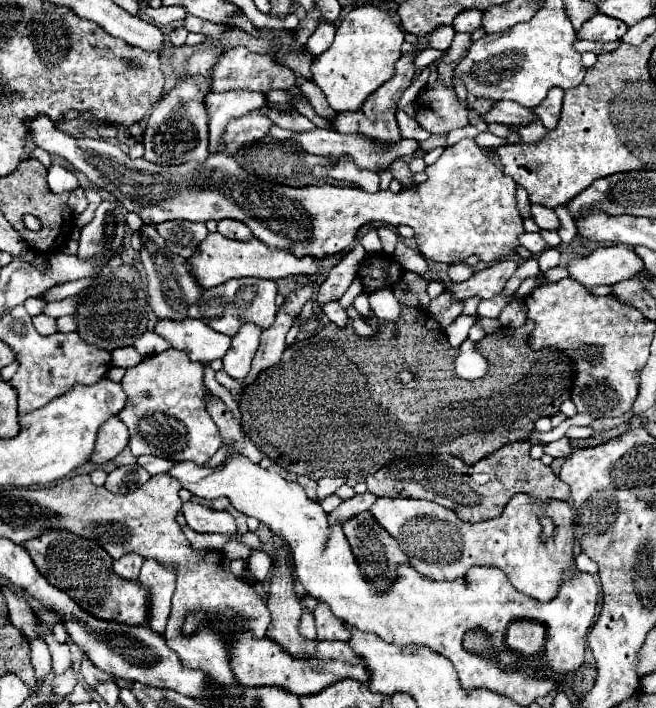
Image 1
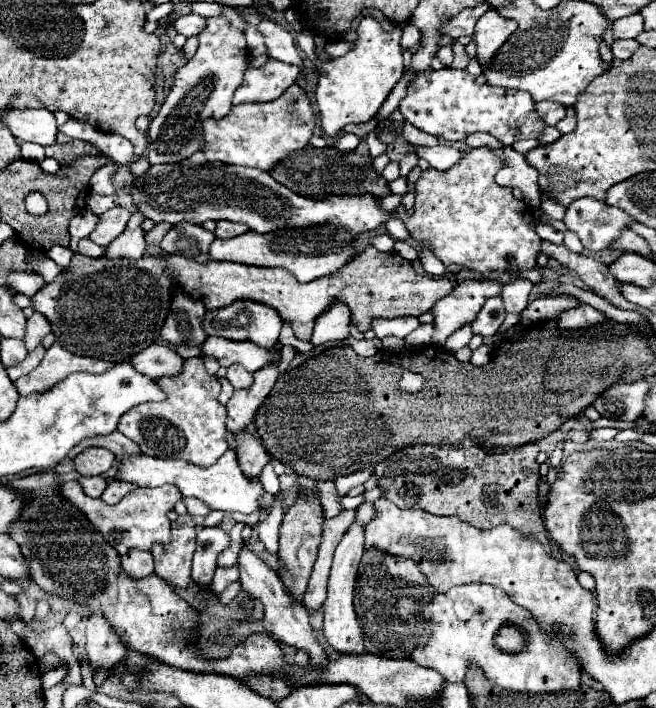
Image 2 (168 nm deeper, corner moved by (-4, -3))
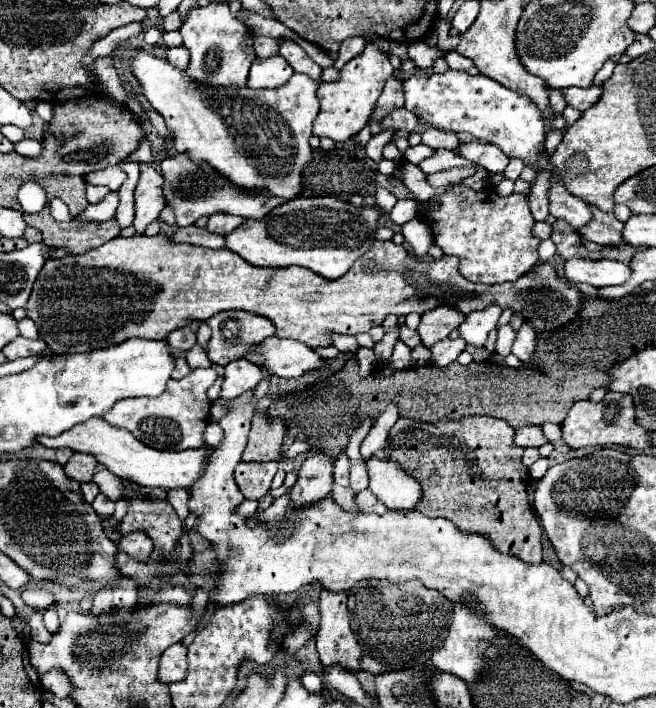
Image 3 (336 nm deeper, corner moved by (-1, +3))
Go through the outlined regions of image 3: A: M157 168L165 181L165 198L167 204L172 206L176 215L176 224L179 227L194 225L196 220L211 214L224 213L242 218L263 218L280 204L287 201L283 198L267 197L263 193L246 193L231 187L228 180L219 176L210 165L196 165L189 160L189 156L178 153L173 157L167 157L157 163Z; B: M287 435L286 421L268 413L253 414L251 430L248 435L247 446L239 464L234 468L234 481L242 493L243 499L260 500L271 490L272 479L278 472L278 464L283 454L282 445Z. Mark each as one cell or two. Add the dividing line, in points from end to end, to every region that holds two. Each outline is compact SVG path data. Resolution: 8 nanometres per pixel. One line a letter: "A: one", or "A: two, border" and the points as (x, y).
A: one
B: two, border (241, 461), (269, 462), (274, 460), (276, 462)

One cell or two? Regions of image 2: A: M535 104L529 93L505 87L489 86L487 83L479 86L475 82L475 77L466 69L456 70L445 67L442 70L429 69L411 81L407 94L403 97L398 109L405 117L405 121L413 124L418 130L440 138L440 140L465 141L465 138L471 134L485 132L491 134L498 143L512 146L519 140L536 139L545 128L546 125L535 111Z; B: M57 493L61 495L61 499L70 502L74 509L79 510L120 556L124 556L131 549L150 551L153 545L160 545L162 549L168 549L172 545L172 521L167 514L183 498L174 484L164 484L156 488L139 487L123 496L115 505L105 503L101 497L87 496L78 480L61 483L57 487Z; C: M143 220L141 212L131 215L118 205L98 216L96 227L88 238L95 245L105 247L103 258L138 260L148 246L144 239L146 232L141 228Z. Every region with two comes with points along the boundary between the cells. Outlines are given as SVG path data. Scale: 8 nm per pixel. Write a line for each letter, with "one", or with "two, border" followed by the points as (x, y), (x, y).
A: one
B: one
C: two, border (131, 215), (127, 220), (124, 230), (105, 247)

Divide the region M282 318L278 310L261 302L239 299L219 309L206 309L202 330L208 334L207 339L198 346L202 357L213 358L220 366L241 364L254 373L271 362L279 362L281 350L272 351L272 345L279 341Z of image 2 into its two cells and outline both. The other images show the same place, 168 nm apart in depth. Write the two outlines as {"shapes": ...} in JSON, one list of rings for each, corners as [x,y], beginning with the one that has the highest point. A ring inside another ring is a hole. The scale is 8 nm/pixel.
{"shapes":[[[[239,299],[219,309],[206,309],[202,330],[208,336],[217,336],[236,341],[249,341],[260,346],[272,346],[279,341],[282,318],[278,310],[261,302]]],[[[207,336],[198,346],[202,357],[213,358],[220,366],[241,364],[254,373],[271,362],[279,362],[281,350],[272,351],[271,346],[260,346],[249,341],[236,341],[217,336]]]]}

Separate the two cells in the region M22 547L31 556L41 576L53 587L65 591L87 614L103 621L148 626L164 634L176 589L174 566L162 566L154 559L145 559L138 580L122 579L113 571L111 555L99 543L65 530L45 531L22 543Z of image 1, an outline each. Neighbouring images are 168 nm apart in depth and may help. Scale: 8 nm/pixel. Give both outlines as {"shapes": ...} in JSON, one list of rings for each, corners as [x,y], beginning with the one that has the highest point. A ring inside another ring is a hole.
{"shapes":[[[[50,530],[22,543],[37,571],[53,587],[65,591],[87,614],[103,621],[124,625],[148,626],[150,620],[150,592],[139,580],[122,579],[113,571],[111,555],[91,539],[71,531]]],[[[145,559],[138,580],[147,586],[150,592],[148,627],[159,634],[164,634],[172,609],[177,571],[174,566],[162,566],[154,559]]]]}

